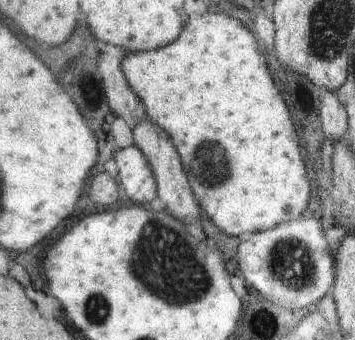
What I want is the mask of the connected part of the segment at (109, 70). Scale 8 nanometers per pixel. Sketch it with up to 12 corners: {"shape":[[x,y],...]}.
{"shape":[[112,44],[99,56],[109,107],[133,130],[148,118]]}

